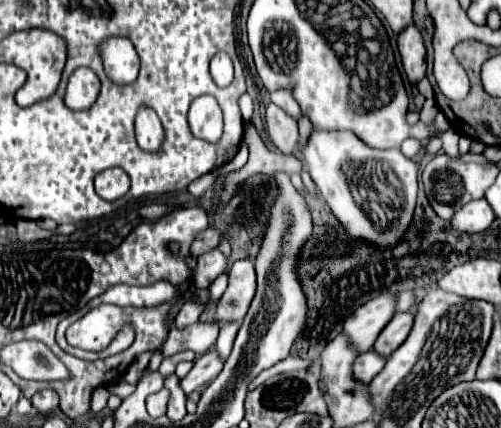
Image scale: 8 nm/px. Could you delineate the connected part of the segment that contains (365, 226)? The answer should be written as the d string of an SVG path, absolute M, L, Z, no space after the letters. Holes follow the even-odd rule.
M313 130L303 146L303 166L311 174L315 186L319 188L321 196L331 206L337 220L345 226L347 234L351 234L353 238L365 238L381 248L401 240L403 232L407 230L407 226L413 218L413 208L415 208L415 200L417 200L417 168L419 168L413 160L405 158L401 154L401 150L369 148L351 132ZM365 162L389 162L389 170L393 170L393 174L397 174L397 182L401 182L401 190L405 190L405 206L401 206L401 218L397 218L397 222L401 222L401 226L397 226L397 230L389 230L389 238L385 238L385 234L381 234L381 230L377 230L377 226L373 226L373 222L369 222L369 218L365 218L365 210L361 210L361 206L357 206L357 202L353 202L353 190L349 190L349 186L353 186L353 174L357 174L357 170L361 170L361 166L365 166Z

